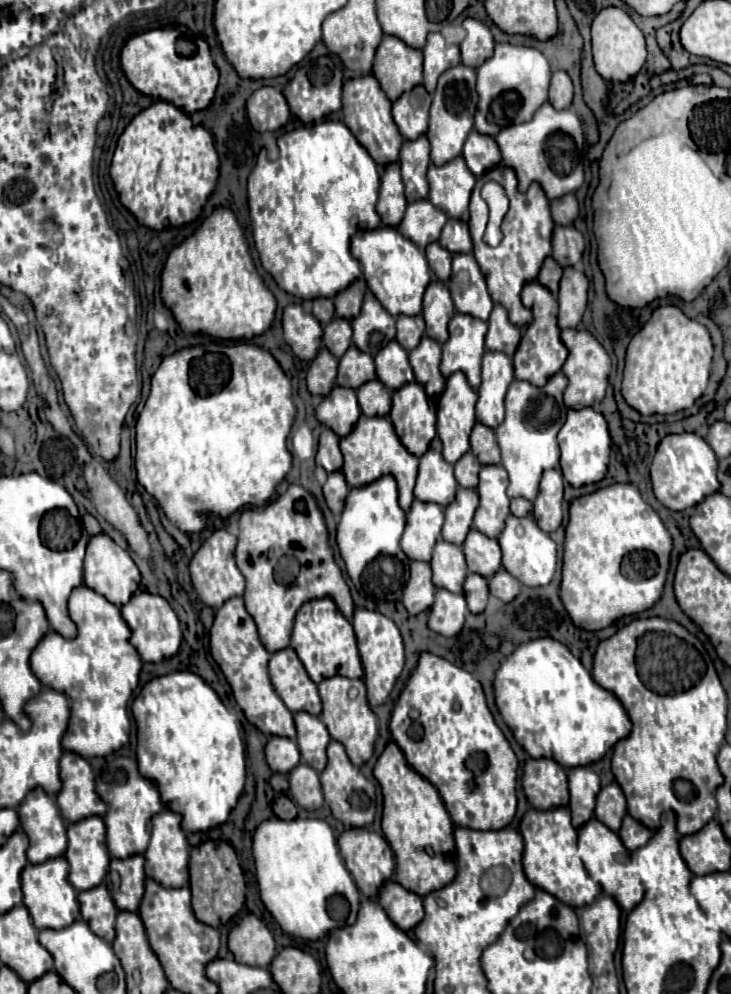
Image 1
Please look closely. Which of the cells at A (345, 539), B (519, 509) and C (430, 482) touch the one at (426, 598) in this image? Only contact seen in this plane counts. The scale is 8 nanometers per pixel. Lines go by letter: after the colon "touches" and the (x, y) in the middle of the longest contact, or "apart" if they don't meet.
A: touches (406, 581)
B: apart
C: apart

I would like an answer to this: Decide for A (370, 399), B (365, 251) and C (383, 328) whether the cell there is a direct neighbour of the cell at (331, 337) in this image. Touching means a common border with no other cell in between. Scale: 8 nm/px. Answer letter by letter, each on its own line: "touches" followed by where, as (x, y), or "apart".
A: apart
B: apart
C: touches (352, 332)

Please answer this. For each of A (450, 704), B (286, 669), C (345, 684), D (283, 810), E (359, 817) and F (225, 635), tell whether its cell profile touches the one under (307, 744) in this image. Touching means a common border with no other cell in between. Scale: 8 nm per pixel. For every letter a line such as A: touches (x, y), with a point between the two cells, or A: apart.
A: apart
B: touches (308, 712)
C: touches (326, 727)
D: apart
E: touches (326, 756)
F: touches (295, 726)

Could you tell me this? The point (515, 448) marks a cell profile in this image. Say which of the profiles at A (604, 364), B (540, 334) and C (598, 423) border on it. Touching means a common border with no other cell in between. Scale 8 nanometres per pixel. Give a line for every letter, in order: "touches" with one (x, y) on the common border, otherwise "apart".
A: touches (564, 389)
B: touches (537, 385)
C: touches (558, 439)

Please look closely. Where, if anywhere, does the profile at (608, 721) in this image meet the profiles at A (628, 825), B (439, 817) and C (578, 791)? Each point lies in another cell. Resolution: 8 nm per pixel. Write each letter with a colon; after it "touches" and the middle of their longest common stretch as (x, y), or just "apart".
A: apart
B: apart
C: touches (578, 766)

